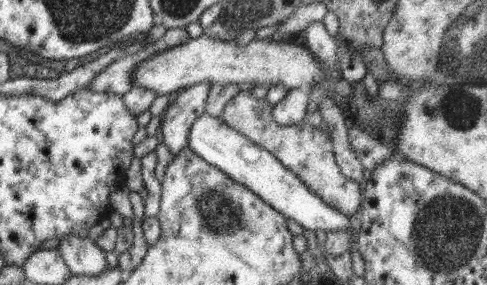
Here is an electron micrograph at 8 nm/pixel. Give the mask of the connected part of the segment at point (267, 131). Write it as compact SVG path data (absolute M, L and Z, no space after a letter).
M242 88L241 91L229 101L228 105L225 105L219 118L235 132L241 133L241 135L247 137L250 143L264 147L268 152L271 152L282 163L283 167L290 169L313 194L319 196L327 205L349 216L356 213L356 211L360 209L362 203L361 189L357 181L347 179L347 177L341 173L340 167L335 161L330 137L323 133L323 131L319 131L319 129L305 122L300 122L299 124L291 126L281 126L273 120L272 111L273 106L267 104L267 99L255 99L252 93Z

